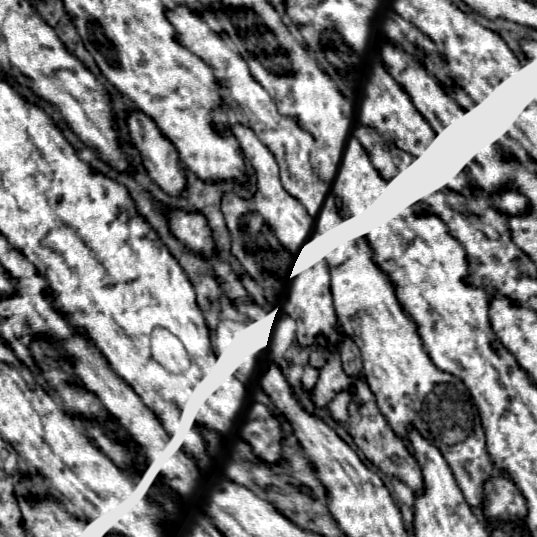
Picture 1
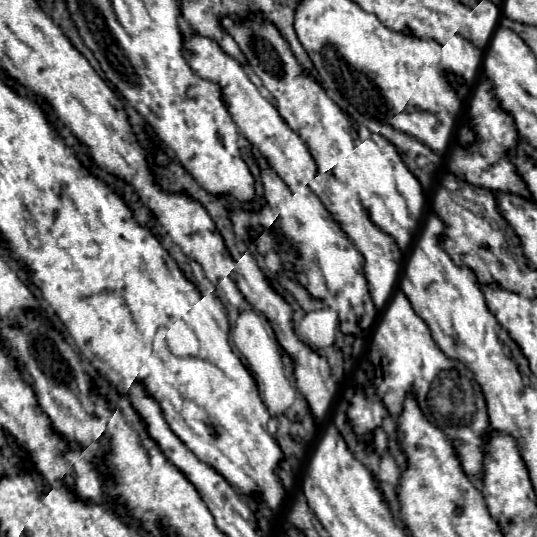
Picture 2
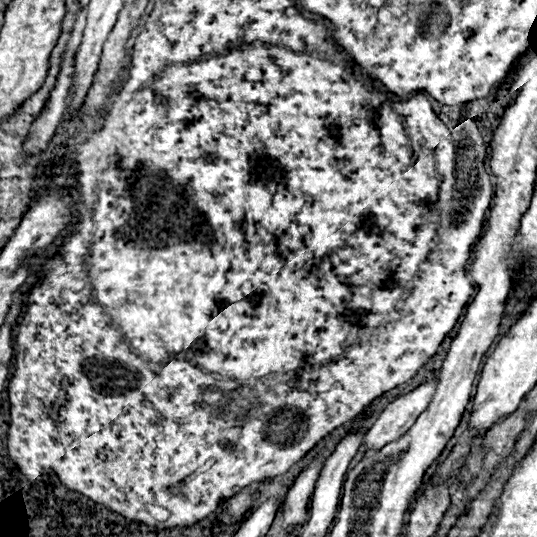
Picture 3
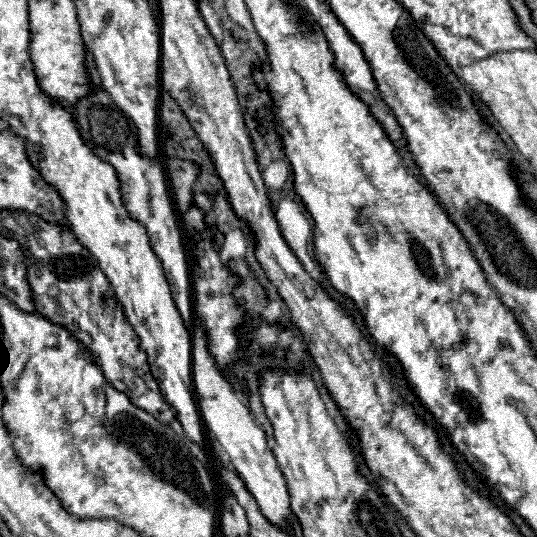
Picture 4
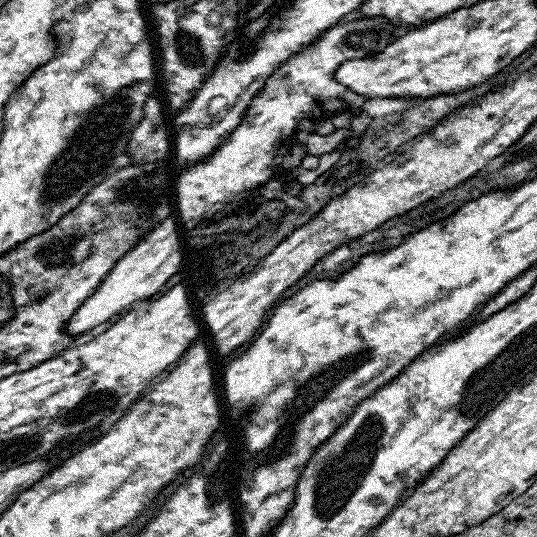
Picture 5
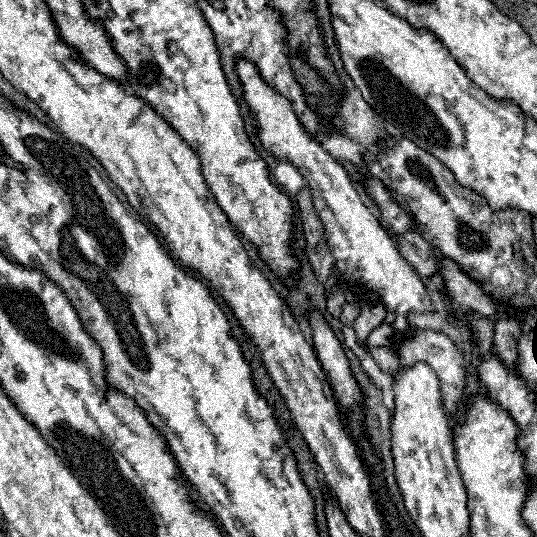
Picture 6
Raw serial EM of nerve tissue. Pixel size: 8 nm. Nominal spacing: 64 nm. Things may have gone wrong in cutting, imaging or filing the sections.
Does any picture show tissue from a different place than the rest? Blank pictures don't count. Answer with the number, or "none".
3

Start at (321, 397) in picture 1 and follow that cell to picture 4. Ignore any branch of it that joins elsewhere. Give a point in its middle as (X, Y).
(179, 173)

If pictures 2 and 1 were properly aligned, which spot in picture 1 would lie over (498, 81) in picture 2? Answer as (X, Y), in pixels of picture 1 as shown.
(480, 81)

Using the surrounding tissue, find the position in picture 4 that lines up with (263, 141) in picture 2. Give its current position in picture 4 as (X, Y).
(247, 435)

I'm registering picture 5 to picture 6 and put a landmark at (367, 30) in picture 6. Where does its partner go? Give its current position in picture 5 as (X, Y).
(19, 189)

